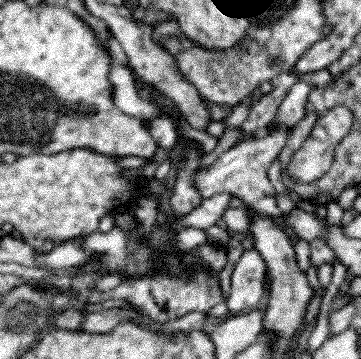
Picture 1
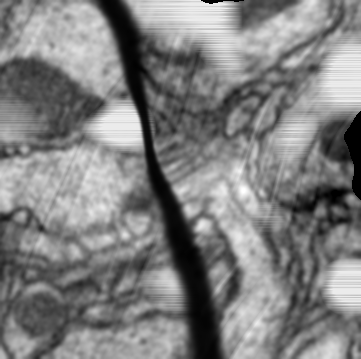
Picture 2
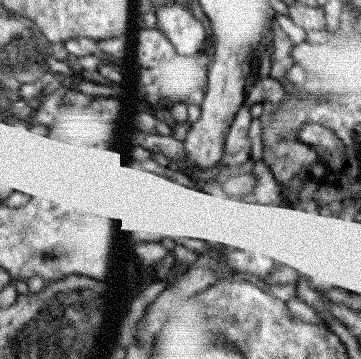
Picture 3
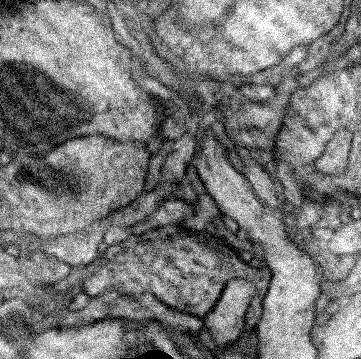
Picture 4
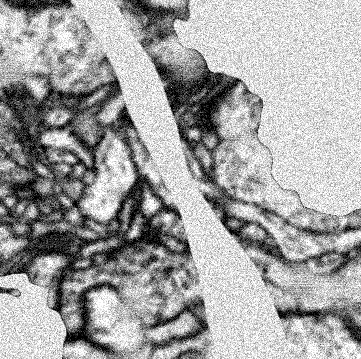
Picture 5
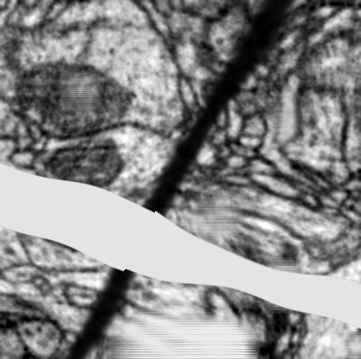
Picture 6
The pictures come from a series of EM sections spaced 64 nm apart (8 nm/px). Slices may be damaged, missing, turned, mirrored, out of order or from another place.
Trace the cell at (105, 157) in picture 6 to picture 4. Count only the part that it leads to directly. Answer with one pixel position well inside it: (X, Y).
(83, 182)

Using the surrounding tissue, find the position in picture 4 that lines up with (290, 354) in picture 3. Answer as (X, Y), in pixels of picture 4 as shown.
(280, 13)

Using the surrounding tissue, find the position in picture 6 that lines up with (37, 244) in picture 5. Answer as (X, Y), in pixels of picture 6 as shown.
(285, 219)

